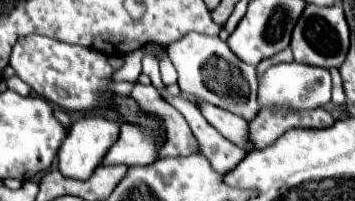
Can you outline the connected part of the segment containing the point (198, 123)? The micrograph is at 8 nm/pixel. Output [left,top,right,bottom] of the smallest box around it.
[167,93,245,173]

